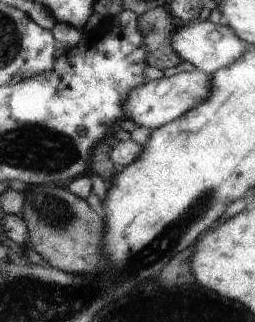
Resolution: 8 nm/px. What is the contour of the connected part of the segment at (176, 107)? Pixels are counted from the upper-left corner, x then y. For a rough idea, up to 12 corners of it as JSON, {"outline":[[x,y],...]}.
{"outline":[[196,68],[147,80],[124,102],[126,119],[150,130],[211,96]]}

